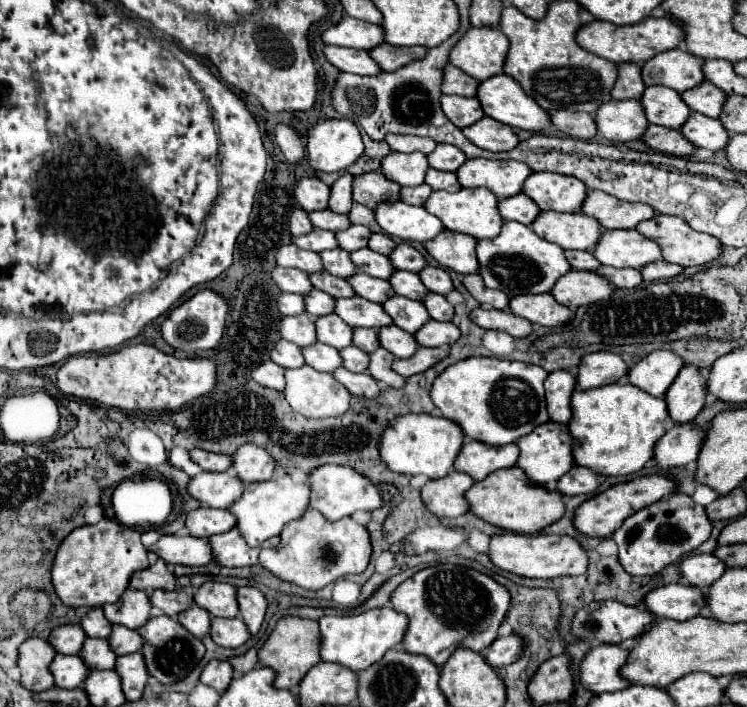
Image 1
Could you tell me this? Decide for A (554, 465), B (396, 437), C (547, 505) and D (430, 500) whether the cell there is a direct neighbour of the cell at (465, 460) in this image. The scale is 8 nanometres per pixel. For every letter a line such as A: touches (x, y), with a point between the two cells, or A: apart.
A: touches (517, 453)
B: touches (457, 454)
C: touches (495, 470)
D: touches (465, 473)

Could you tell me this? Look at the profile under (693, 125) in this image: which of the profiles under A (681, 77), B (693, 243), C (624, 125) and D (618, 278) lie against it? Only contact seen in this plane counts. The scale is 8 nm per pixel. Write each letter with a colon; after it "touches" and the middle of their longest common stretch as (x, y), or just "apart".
A: apart
B: apart
C: apart
D: apart

